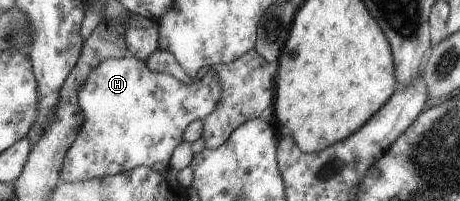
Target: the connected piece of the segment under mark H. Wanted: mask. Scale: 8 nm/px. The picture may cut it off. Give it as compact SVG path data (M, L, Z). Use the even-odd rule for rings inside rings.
M135 56L102 61L93 73L85 78L79 90L79 104L84 112L84 125L80 127L76 142L69 146L65 154L61 179L65 182L87 181L109 175L127 173L137 167L147 166L163 172L170 167L173 150L183 141L185 128L195 120L209 117L217 109L223 97L223 84L220 76L212 70L203 77L196 77L193 84L183 84L167 73L157 73L147 68L146 62Z

